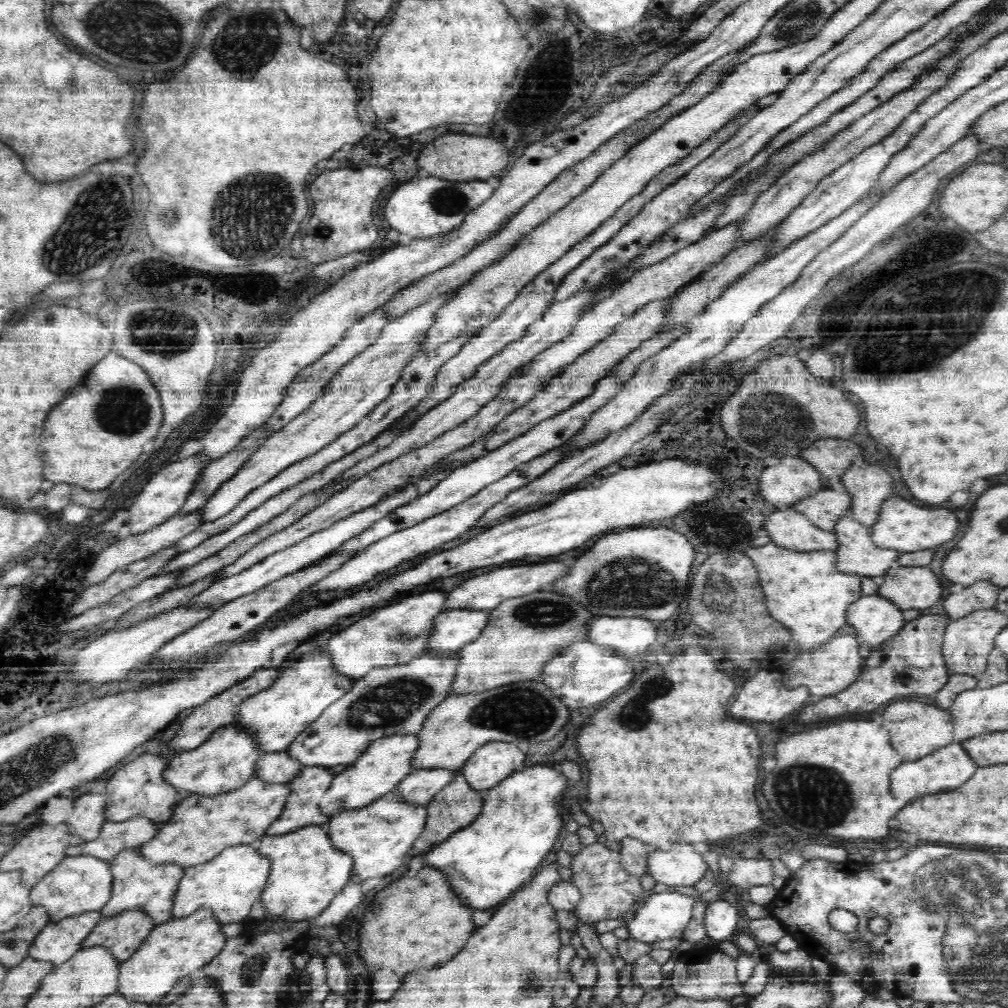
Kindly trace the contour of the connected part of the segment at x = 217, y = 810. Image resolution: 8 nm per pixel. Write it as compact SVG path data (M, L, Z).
M254 777L242 787L220 795L181 796L168 820L156 826L153 835L137 847L137 856L146 865L176 864L190 868L212 860L221 850L254 842L280 814L288 789L284 784L268 784Z

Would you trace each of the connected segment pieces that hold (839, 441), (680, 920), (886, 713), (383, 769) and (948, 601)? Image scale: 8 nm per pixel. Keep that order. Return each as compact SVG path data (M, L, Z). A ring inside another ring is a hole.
M818 437L801 450L801 455L820 469L824 482L827 478L841 474L852 464L858 462L856 446L848 438Z
M653 892L632 911L632 916L624 922L633 939L658 942L683 934L691 920L695 898L682 896L679 892Z
M901 698L890 701L881 711L884 728L888 731L889 743L904 760L918 760L937 748L954 741L951 715L938 704L926 704L922 700Z
M415 735L383 736L373 740L351 763L334 771L326 792L317 800L317 810L330 819L340 812L356 810L380 795L393 791L402 777L412 769L409 758L416 745Z
M976 582L966 586L962 592L950 594L939 604L940 606L944 604L942 608L948 614L947 619L956 621L976 610L992 609L992 604L996 602L996 592L1000 592L1000 586L992 586L988 582Z

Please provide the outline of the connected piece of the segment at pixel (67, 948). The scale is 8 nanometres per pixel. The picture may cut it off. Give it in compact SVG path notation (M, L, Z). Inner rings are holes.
M86 911L60 922L49 922L29 944L27 956L60 966L80 949L82 940L100 920L99 911Z

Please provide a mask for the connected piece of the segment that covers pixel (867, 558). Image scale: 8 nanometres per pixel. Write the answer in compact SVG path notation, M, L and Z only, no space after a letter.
M849 513L838 515L832 530L835 535L833 567L840 572L876 578L897 557L898 551L876 546L871 541L869 527L854 520Z

